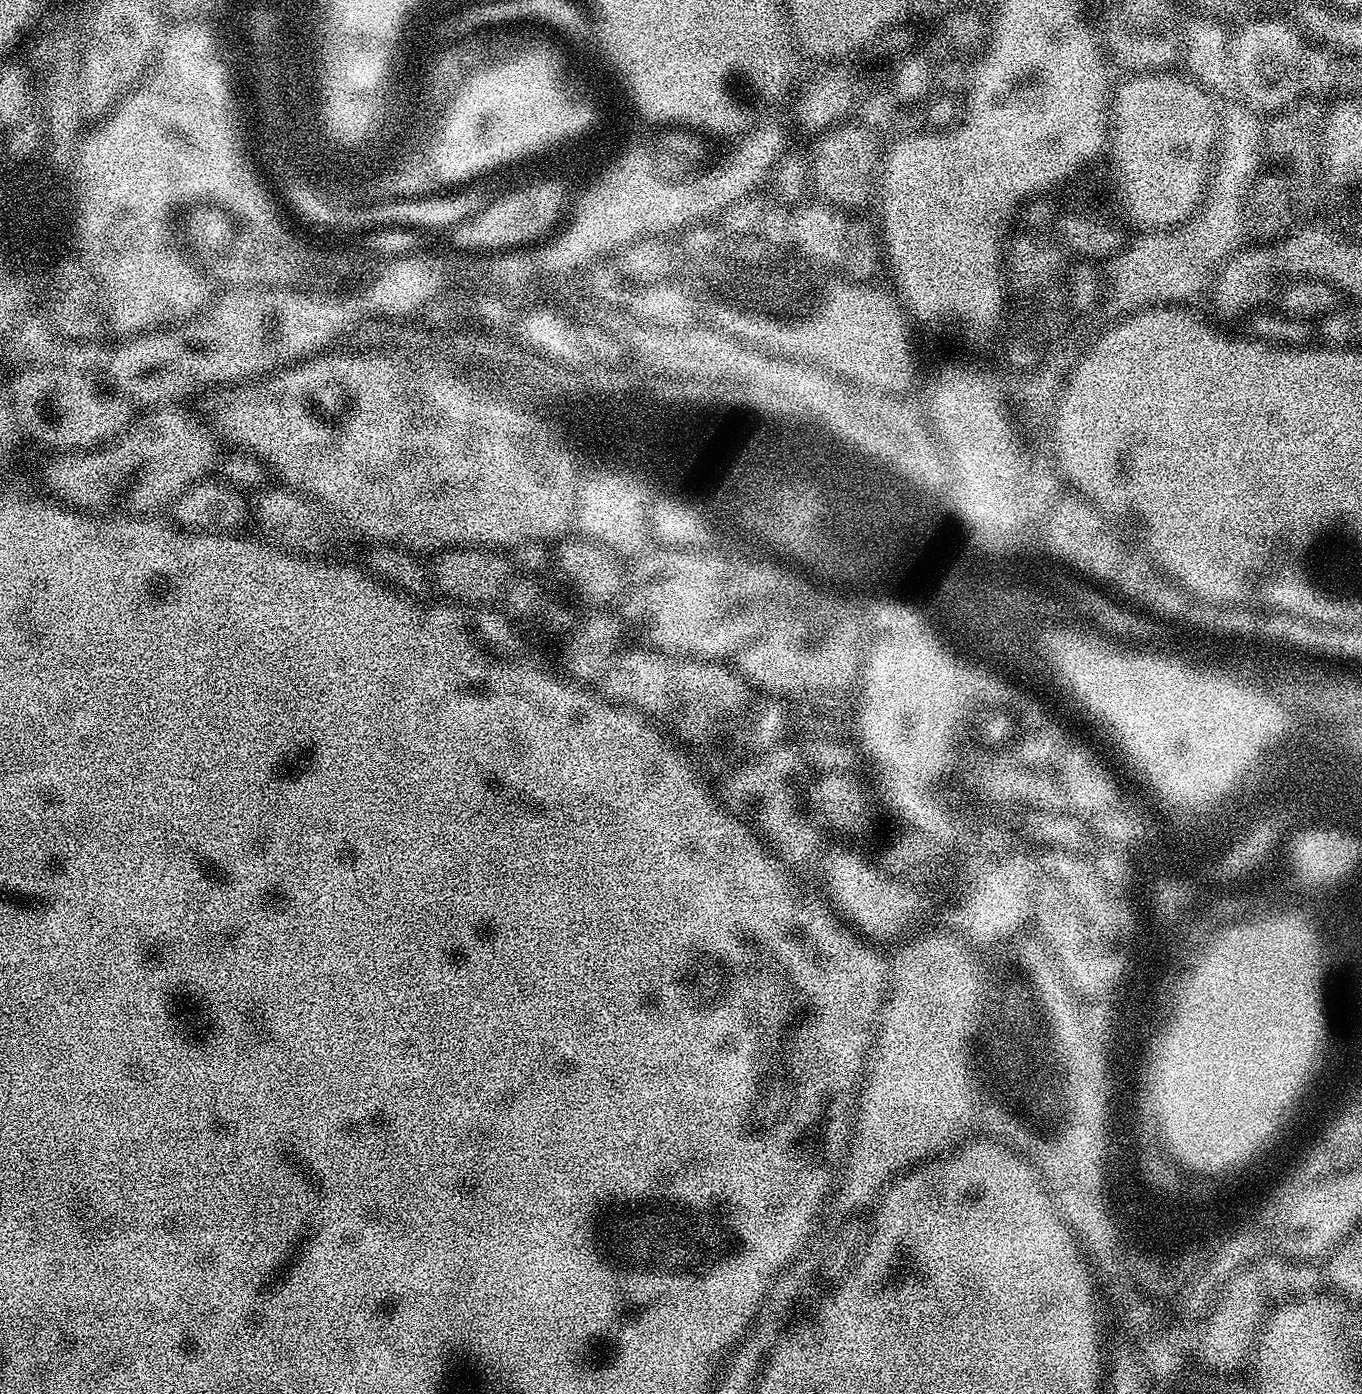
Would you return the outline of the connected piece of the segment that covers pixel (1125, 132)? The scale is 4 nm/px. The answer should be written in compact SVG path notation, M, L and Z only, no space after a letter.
M1169 70L1129 75L1129 80L1115 89L1110 113L1110 148L1116 151L1114 160L1124 182L1126 208L1148 230L1174 228L1195 216L1204 201L1220 139L1221 109L1212 93L1187 75L1176 74Z

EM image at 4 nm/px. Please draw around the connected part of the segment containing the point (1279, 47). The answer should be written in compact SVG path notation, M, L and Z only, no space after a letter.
M1245 19L1237 27L1241 28L1231 33L1228 53L1237 93L1253 108L1275 114L1293 103L1296 91L1301 91L1306 44L1300 41L1301 33L1286 21L1264 19Z

